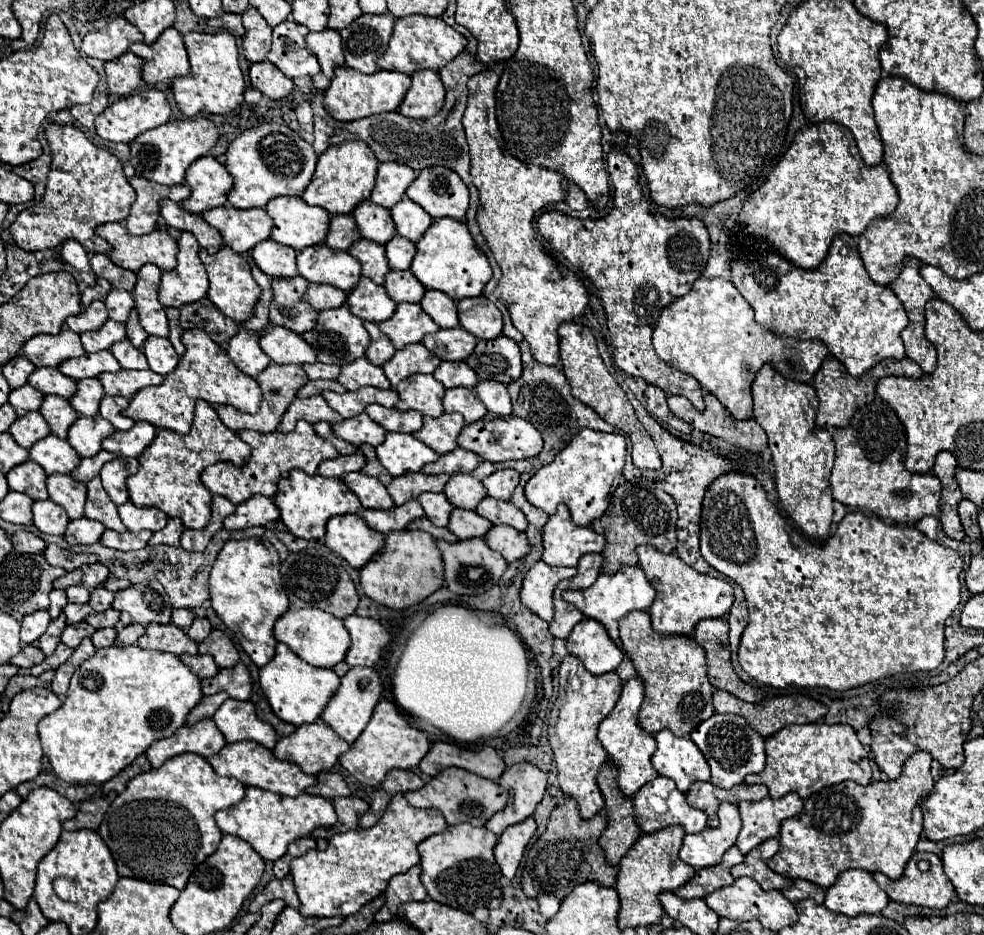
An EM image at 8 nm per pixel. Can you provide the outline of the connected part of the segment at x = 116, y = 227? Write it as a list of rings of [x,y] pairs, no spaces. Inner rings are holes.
[[[106,223],[96,227],[96,235],[104,237],[112,245],[110,259],[118,267],[130,271],[138,271],[146,263],[154,263],[162,271],[176,267],[178,245],[168,231],[154,229],[148,235],[134,237],[122,223]]]

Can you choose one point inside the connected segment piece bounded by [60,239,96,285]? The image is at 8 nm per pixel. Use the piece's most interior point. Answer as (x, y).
(71, 252)

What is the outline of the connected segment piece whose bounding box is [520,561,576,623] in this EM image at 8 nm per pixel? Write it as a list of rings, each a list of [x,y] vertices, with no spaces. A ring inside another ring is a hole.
[[[538,561],[524,577],[522,583],[522,603],[532,613],[550,623],[554,615],[552,607],[552,591],[562,579],[570,579],[576,575],[576,567],[550,567]]]

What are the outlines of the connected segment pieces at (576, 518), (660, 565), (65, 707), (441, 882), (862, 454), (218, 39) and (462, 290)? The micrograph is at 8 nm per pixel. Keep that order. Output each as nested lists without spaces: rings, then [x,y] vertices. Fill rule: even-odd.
[[[582,429],[574,439],[554,457],[554,461],[538,469],[524,487],[526,499],[548,515],[556,513],[560,503],[568,505],[572,521],[580,527],[588,527],[598,519],[608,503],[616,473],[622,471],[626,457],[626,437],[622,433],[602,433],[592,429]]]
[[[640,545],[636,553],[638,565],[646,573],[652,587],[656,589],[656,599],[648,609],[654,631],[662,635],[688,635],[700,619],[724,617],[730,611],[734,595],[732,587],[726,581],[698,573],[692,567],[688,567],[680,557],[660,553],[648,545]]]
[[[138,645],[130,647],[104,647],[94,653],[90,661],[84,661],[72,675],[70,689],[60,709],[40,719],[38,733],[44,755],[50,759],[58,779],[66,783],[106,783],[118,771],[128,767],[138,755],[142,755],[154,741],[174,735],[186,721],[186,715],[202,699],[200,679],[188,671],[188,667],[170,653],[146,651]]]
[[[460,823],[448,827],[444,833],[424,839],[418,845],[420,851],[420,881],[426,887],[430,899],[460,907],[460,911],[472,913],[478,907],[488,907],[488,903],[502,895],[500,891],[500,867],[494,861],[494,845],[498,837],[486,827],[474,827],[470,823]]]
[[[878,401],[864,405],[850,427],[834,431],[836,461],[830,477],[832,495],[850,509],[862,509],[894,523],[918,523],[926,515],[938,517],[940,481],[932,475],[914,475],[904,469],[906,435],[896,413]]]
[[[220,31],[214,35],[208,33],[186,33],[184,43],[190,57],[190,73],[186,77],[176,77],[172,81],[172,93],[186,117],[196,117],[198,113],[218,113],[224,115],[236,109],[244,101],[246,81],[238,63],[238,47],[234,35]]]
[[[450,217],[434,219],[432,225],[424,231],[422,239],[416,243],[416,255],[410,271],[426,289],[438,289],[450,295],[454,301],[464,297],[478,297],[482,295],[492,269],[486,255],[480,253],[480,249],[474,245],[476,243],[464,221],[454,221]]]

